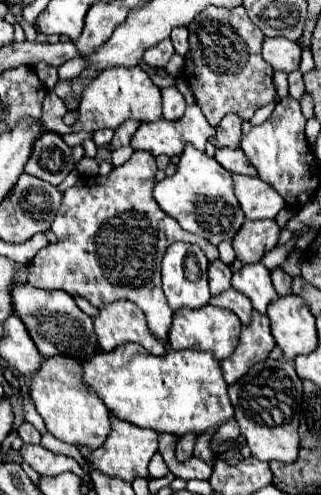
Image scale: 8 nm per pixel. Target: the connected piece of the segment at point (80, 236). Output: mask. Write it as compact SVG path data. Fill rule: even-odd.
M135 151L125 165L115 167L107 177L79 177L77 185L63 193L61 207L51 223L51 231L61 241L43 247L35 255L29 263L27 283L45 291L61 289L79 295L93 307L119 299L133 301L145 311L149 329L159 339L167 339L173 311L161 289L159 267L163 253L175 241L197 243L211 263L217 259L217 247L179 229L179 223L155 205L155 197L151 197L155 171L155 157L147 151Z

